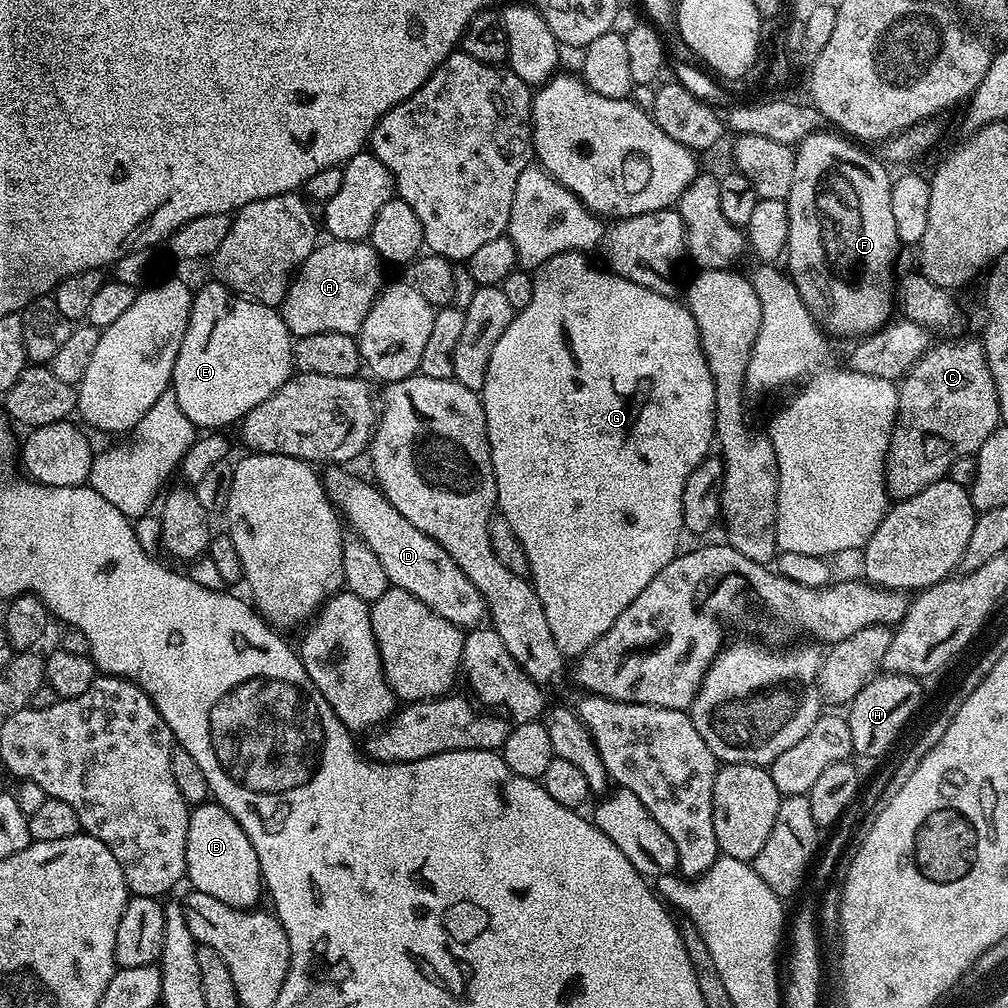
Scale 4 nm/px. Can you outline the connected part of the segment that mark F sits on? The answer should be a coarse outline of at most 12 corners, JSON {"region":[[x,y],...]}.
{"region":[[839,131],[795,149],[786,273],[824,332],[894,316],[893,177]]}

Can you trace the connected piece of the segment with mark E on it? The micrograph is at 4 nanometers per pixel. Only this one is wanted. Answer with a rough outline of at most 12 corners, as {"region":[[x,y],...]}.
{"region":[[195,289],[170,386],[224,430],[292,377],[273,305]]}

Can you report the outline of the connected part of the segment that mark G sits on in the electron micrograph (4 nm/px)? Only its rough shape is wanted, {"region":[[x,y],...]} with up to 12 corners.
{"region":[[582,252],[482,389],[565,658],[681,551],[715,384],[687,303]]}

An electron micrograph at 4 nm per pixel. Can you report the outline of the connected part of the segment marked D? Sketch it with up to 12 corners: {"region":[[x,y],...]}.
{"region":[[344,466],[322,476],[391,587],[461,630],[485,623],[458,562]]}

